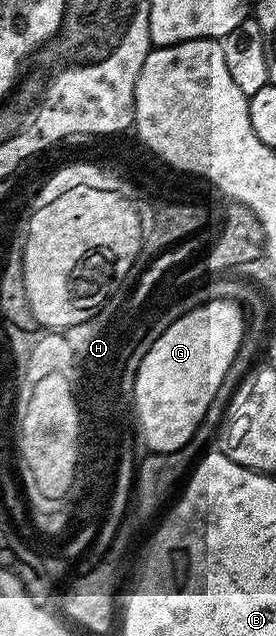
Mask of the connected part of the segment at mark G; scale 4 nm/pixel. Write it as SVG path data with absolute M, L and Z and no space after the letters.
M230 299L202 303L170 324L146 352L133 384L134 422L152 452L169 454L194 436L243 342L245 311Z

